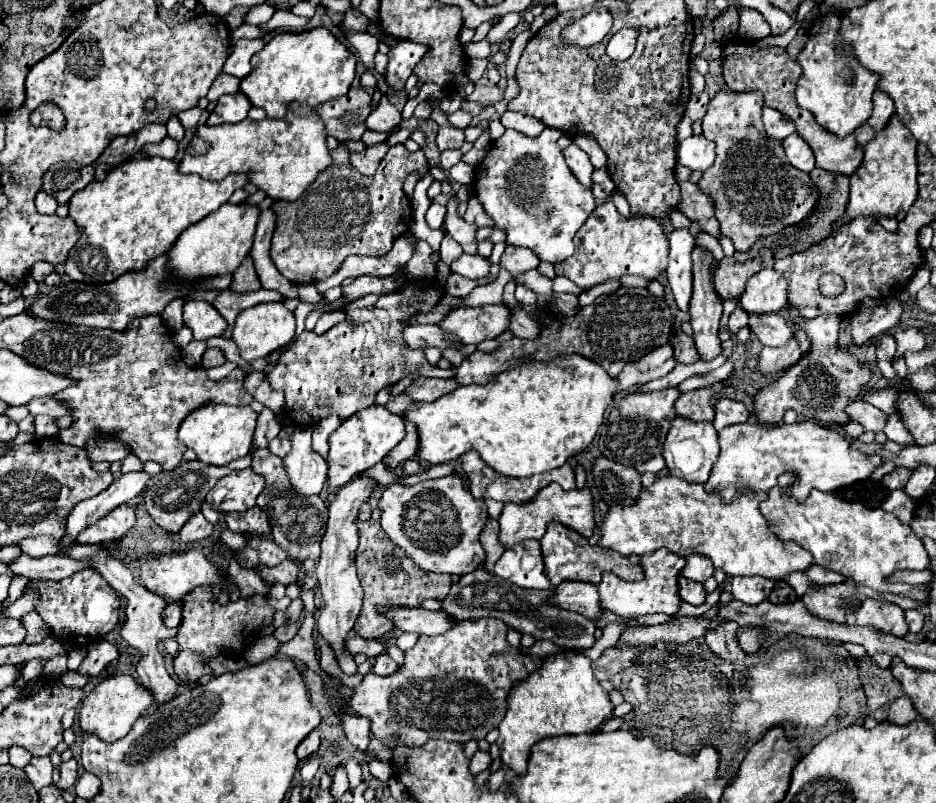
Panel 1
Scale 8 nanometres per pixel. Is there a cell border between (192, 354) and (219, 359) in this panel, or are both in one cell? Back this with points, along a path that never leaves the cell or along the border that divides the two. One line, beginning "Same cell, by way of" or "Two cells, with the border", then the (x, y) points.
Two cells, with the border (201, 366), (202, 357), (204, 356), (204, 353), (209, 349)

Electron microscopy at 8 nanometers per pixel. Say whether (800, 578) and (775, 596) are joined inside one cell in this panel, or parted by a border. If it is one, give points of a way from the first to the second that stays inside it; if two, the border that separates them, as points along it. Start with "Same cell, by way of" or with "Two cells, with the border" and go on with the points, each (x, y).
Two cells, with the border (785, 580), (794, 589), (795, 593), (798, 595), (800, 599)

